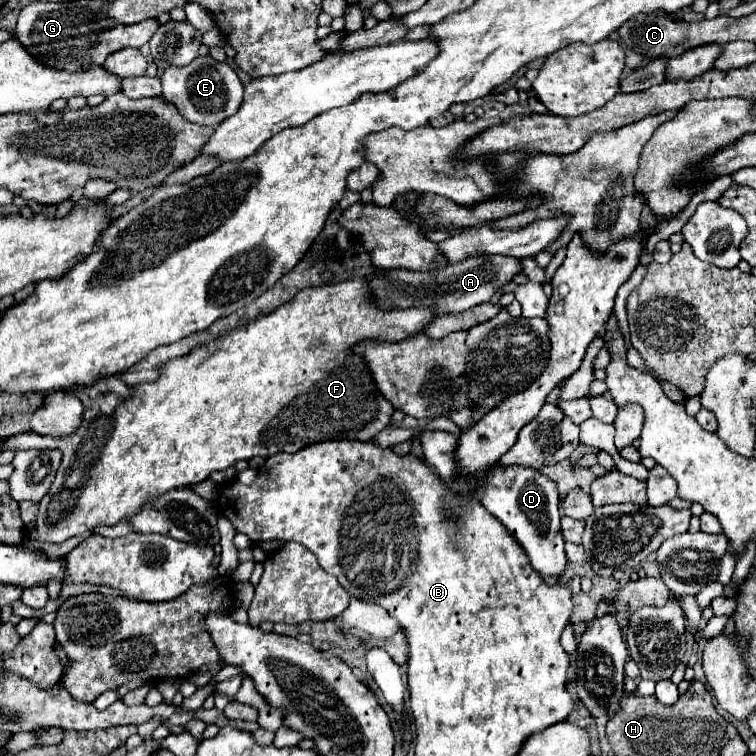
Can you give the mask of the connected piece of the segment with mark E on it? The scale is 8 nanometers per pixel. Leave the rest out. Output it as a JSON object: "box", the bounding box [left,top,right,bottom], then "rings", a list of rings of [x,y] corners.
{"box":[161,56,243,126],"rings":[[[197,56],[191,64],[183,68],[169,66],[163,72],[161,82],[163,82],[163,98],[173,102],[187,120],[203,126],[221,124],[225,118],[237,112],[243,100],[243,84],[239,82],[235,70],[225,62],[213,60],[211,56]]]}

